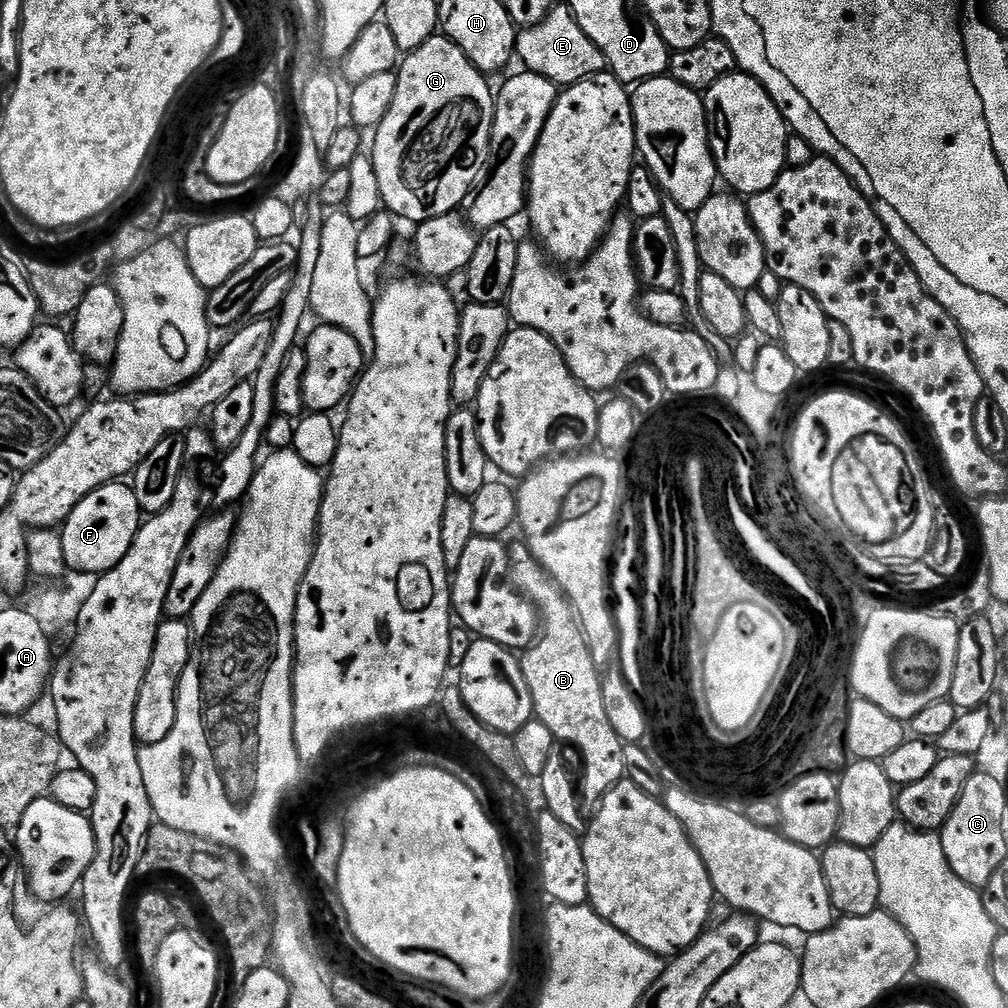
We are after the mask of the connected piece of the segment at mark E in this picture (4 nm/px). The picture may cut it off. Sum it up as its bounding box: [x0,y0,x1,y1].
[516,3,608,86]

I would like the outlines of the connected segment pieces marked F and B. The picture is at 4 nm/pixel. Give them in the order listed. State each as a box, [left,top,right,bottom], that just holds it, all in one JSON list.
[[62,481,142,575],[507,538,625,802]]

